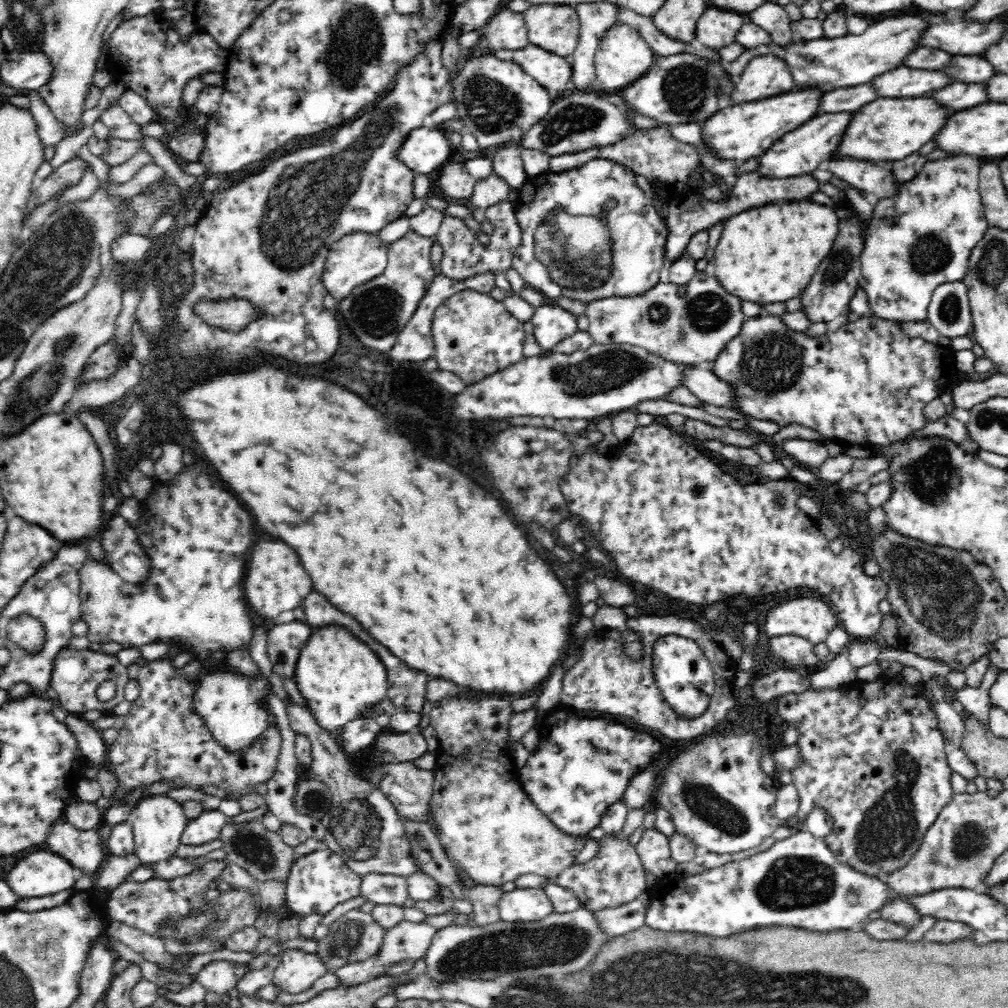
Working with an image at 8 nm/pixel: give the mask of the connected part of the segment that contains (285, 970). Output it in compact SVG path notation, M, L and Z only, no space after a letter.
M300 948L286 949L274 969L272 984L292 994L310 989L315 980L329 972L322 956L321 951L310 953Z

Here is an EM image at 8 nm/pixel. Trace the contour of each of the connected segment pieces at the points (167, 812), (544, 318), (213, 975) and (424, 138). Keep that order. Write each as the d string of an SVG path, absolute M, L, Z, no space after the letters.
M154 795L142 799L133 809L127 822L132 827L134 854L142 865L158 864L170 860L181 843L181 834L189 820L180 804L167 795Z
M542 305L535 308L532 318L533 335L543 352L552 350L553 346L572 336L578 331L578 318L572 312L554 305Z
M214 960L196 974L195 980L210 992L229 993L236 987L239 979L234 973L235 963L228 960Z
M413 128L399 148L399 158L412 171L430 175L454 155L444 128Z

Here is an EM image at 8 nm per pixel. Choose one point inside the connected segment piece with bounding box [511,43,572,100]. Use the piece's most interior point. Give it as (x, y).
(552, 72)

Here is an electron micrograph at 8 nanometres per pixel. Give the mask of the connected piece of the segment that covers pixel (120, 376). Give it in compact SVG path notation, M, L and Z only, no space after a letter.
M130 355L122 359L117 367L103 379L88 379L78 386L68 407L72 412L84 407L102 407L125 397L125 393L142 382L140 361Z

